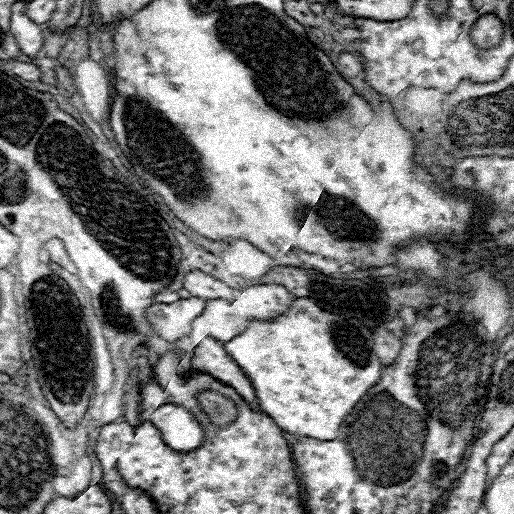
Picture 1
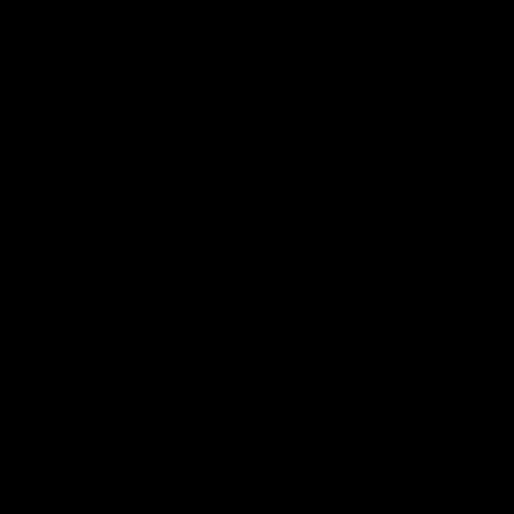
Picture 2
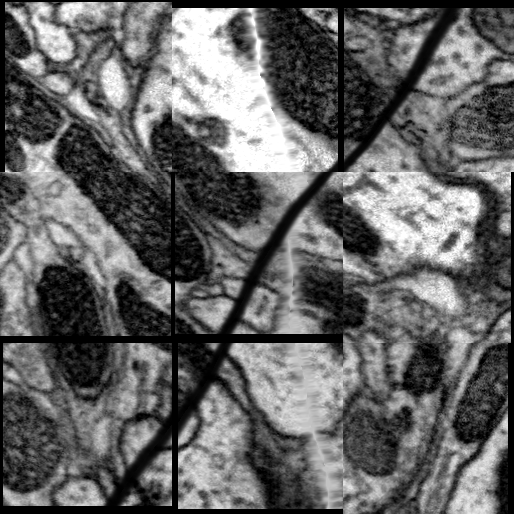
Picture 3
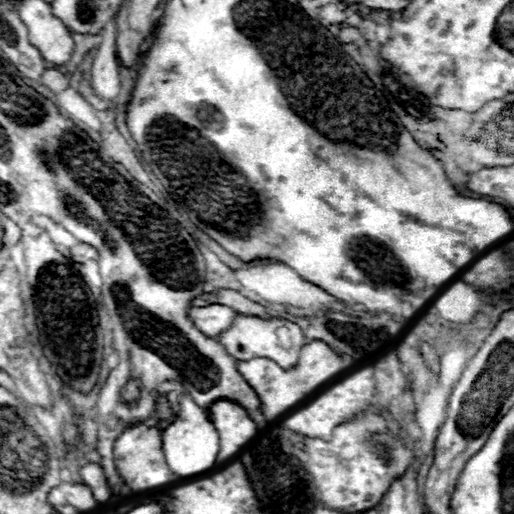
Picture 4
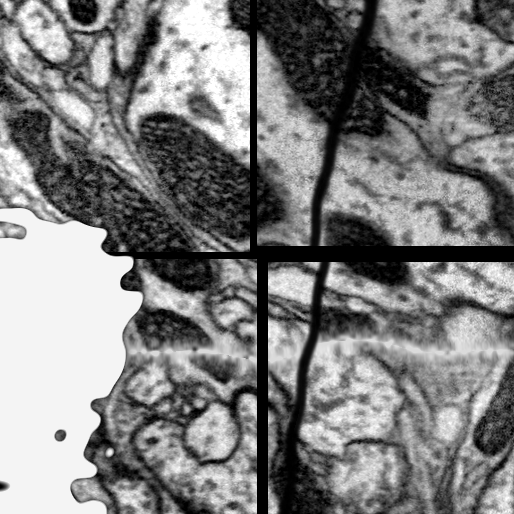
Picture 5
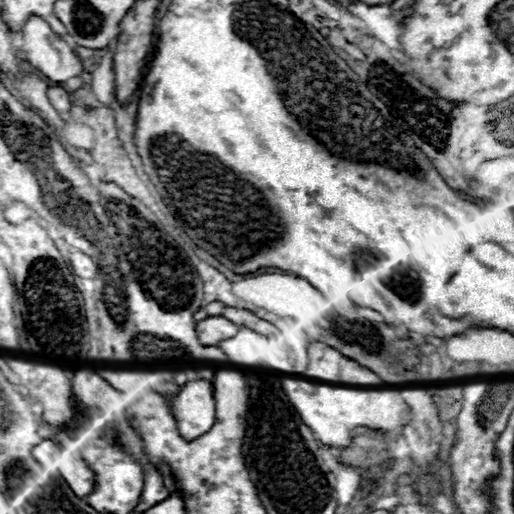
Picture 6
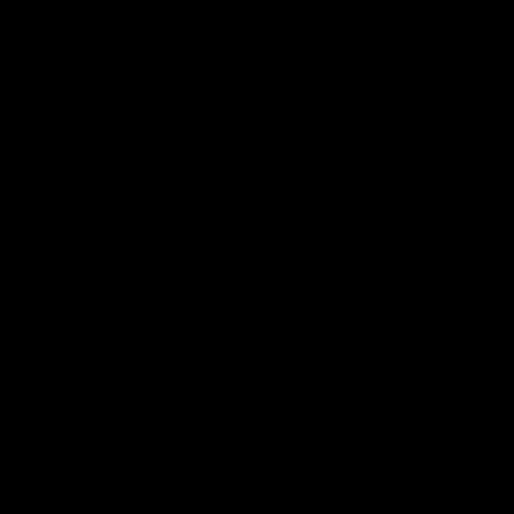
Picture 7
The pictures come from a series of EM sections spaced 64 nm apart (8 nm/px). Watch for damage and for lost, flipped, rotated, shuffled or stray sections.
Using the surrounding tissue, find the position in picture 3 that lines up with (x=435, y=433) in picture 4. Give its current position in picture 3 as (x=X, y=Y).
(x=431, y=438)

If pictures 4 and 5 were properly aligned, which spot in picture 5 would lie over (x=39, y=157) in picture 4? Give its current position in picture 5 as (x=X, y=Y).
(x=27, y=147)

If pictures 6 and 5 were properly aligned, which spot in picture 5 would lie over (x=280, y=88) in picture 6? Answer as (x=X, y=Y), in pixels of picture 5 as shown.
(x=293, y=70)

